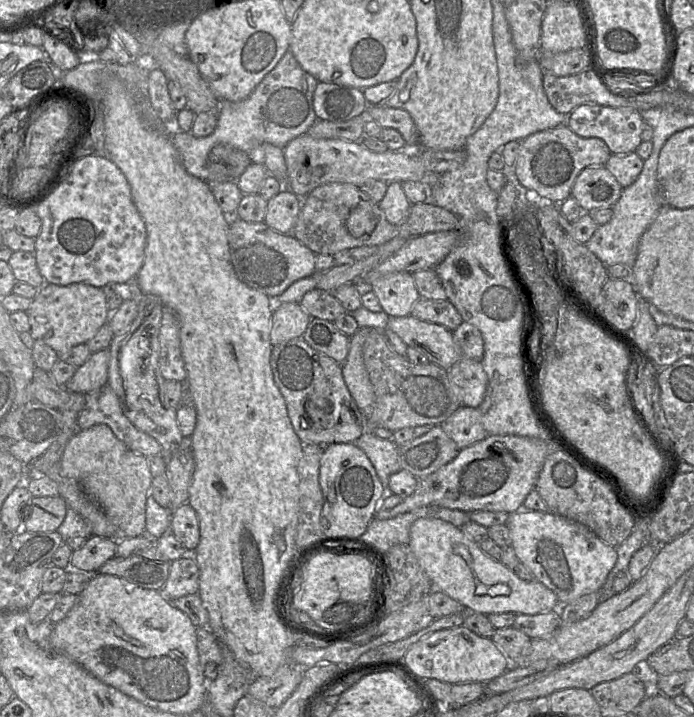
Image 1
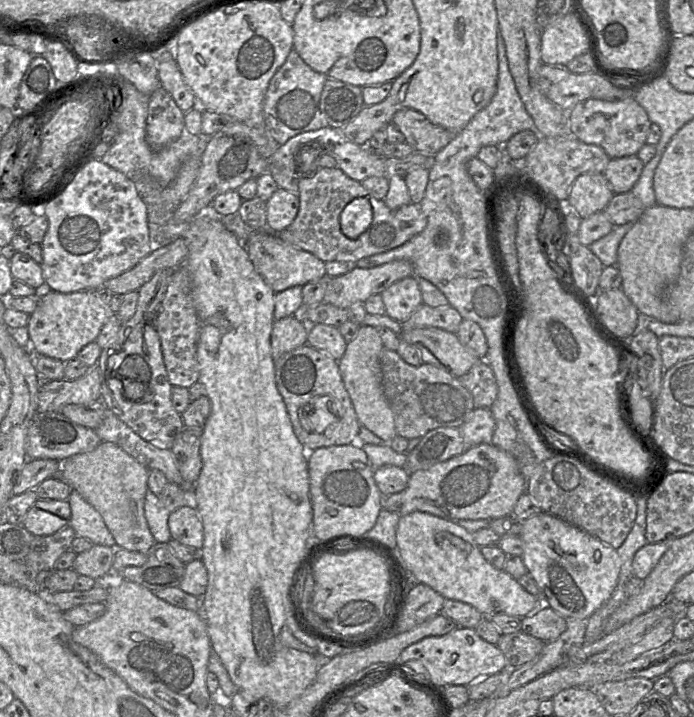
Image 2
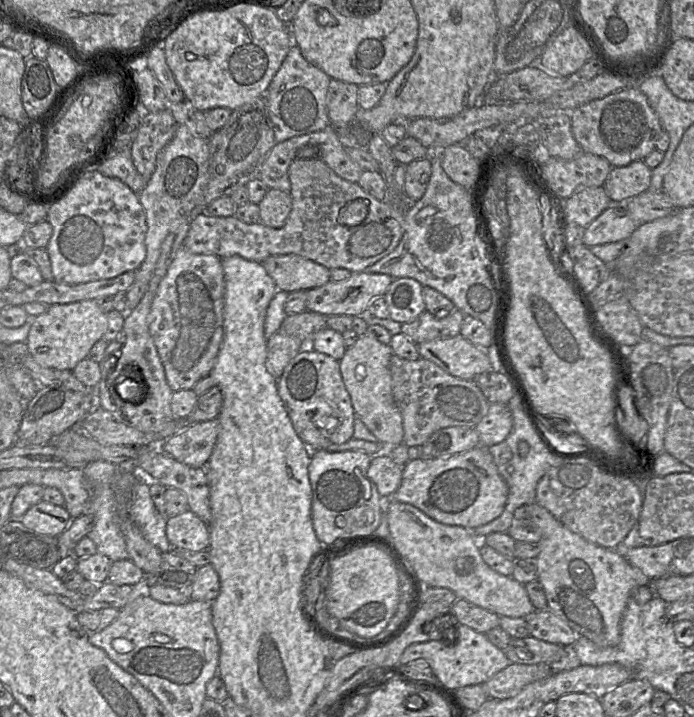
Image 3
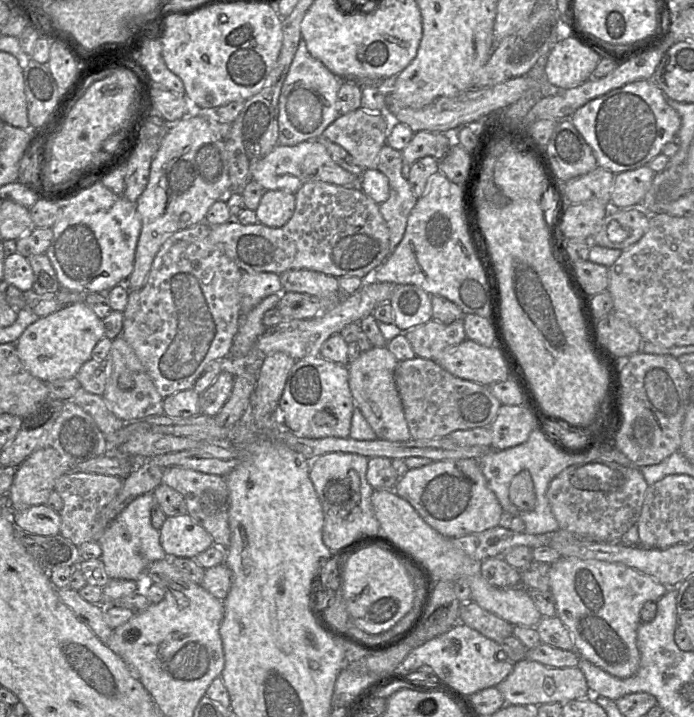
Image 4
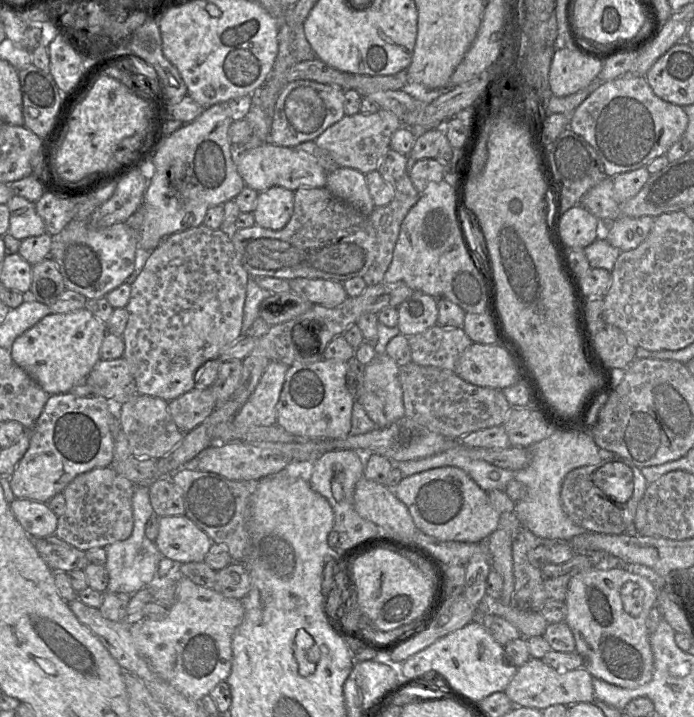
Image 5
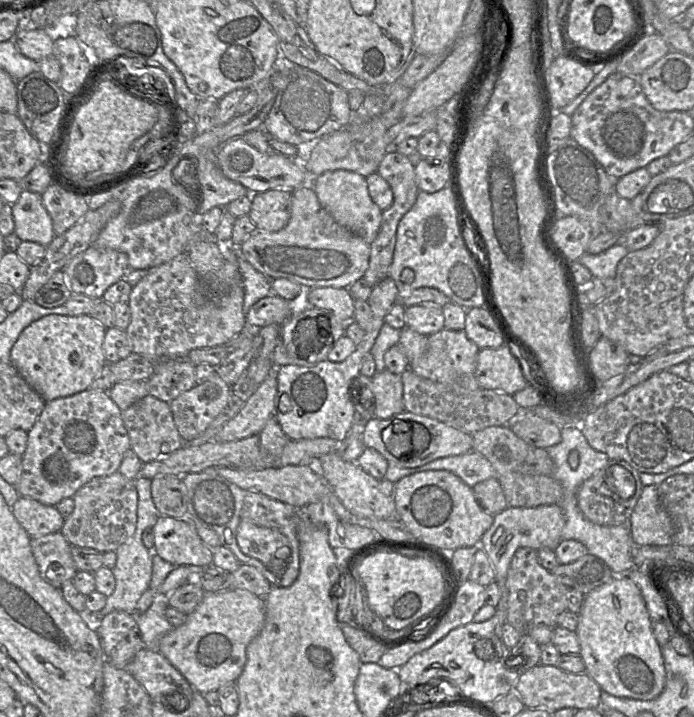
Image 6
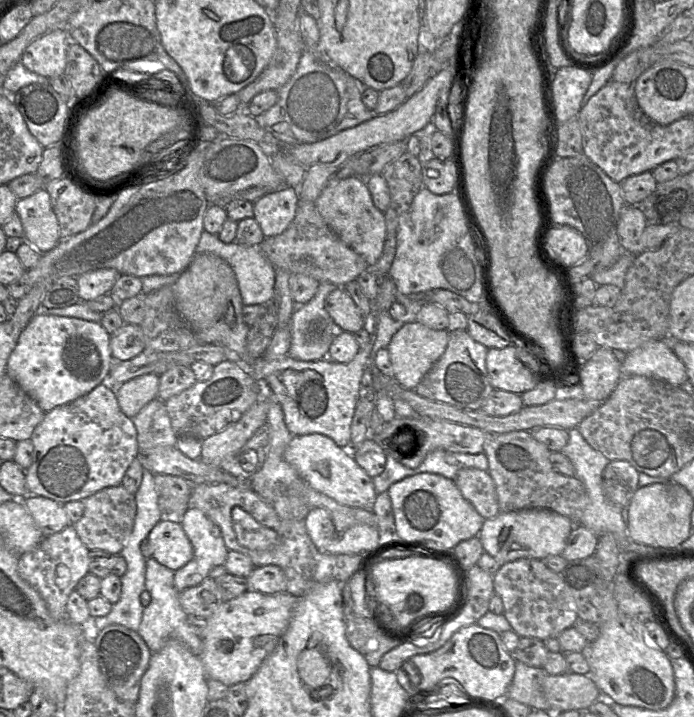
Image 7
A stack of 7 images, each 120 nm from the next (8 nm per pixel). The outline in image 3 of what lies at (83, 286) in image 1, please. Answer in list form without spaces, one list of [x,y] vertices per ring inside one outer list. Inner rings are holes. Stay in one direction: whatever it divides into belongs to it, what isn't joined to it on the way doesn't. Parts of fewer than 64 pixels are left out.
[[[95,300],[55,304],[49,306],[45,313],[37,317],[31,317],[31,319],[31,326],[26,340],[29,355],[42,367],[54,370],[72,371],[80,361],[88,357],[93,345],[103,338],[107,330],[107,313],[100,309]]]

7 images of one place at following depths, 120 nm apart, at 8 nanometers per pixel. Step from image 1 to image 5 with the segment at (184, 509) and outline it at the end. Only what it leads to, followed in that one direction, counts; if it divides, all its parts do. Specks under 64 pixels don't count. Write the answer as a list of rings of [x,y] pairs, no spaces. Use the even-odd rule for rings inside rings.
[[[185,515],[160,517],[154,542],[159,552],[176,564],[203,562],[214,543]]]

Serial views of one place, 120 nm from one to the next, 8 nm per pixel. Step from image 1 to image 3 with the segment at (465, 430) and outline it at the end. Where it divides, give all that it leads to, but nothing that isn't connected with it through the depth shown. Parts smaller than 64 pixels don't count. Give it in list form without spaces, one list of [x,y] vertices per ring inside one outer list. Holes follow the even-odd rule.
[[[490,404],[488,413],[475,426],[480,445],[490,447],[504,441],[513,427],[512,413],[506,404]]]

